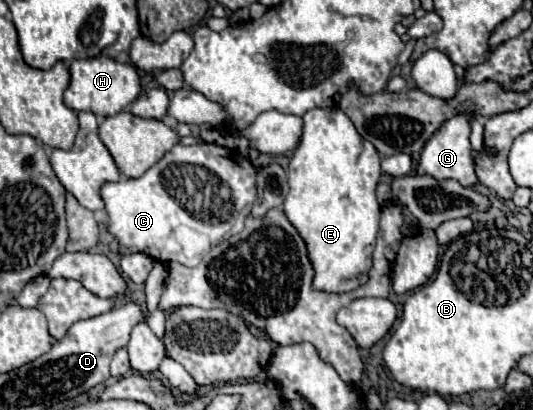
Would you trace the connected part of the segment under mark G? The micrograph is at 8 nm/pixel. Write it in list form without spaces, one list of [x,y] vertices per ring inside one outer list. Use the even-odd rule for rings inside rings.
[[[455,115],[453,119],[445,121],[439,131],[433,133],[433,137],[427,141],[427,145],[421,151],[421,159],[417,165],[417,175],[431,175],[437,181],[455,179],[461,185],[473,187],[477,183],[475,175],[475,161],[473,151],[469,143],[469,131],[471,131],[471,115]]]

